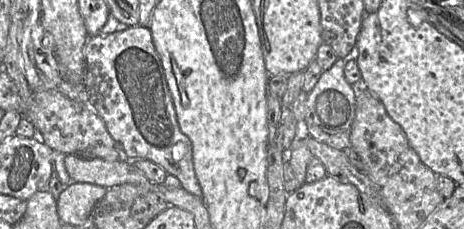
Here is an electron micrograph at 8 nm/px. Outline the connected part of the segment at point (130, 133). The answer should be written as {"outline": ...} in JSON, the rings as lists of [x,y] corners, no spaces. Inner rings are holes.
{"outline":[[[136,25],[120,32],[91,36],[84,46],[84,59],[86,101],[102,118],[115,142],[123,145],[123,156],[130,161],[146,159],[156,163],[177,177],[184,190],[201,198],[202,190],[193,165],[192,143],[179,128],[150,29]],[[180,141],[186,144],[186,152],[181,160],[174,161],[172,149]]]}

